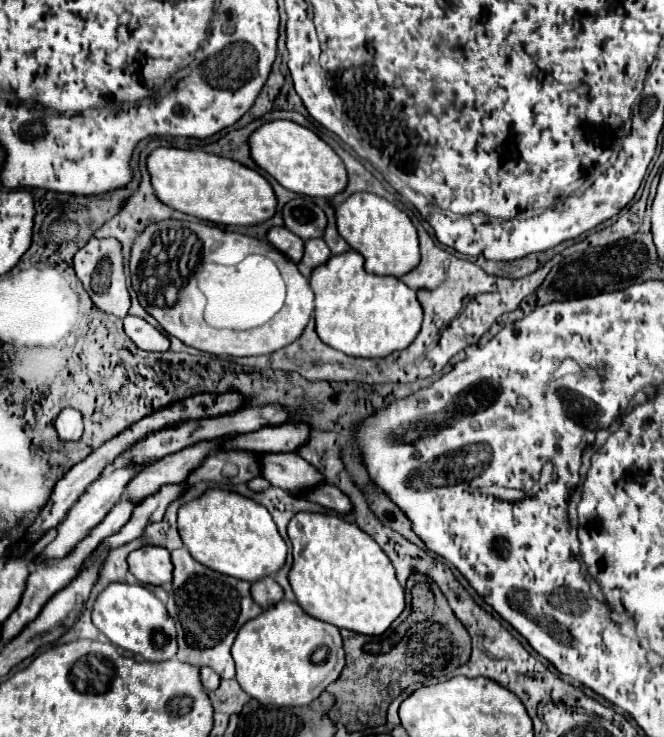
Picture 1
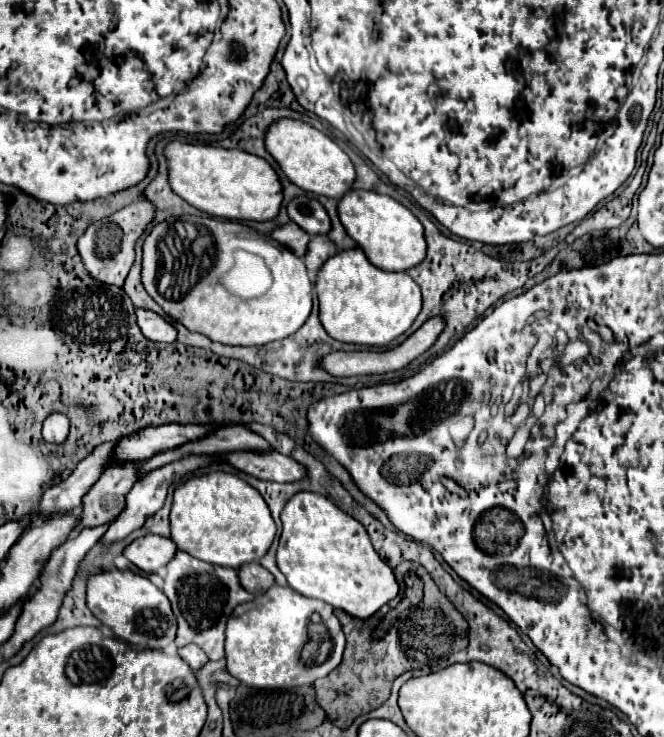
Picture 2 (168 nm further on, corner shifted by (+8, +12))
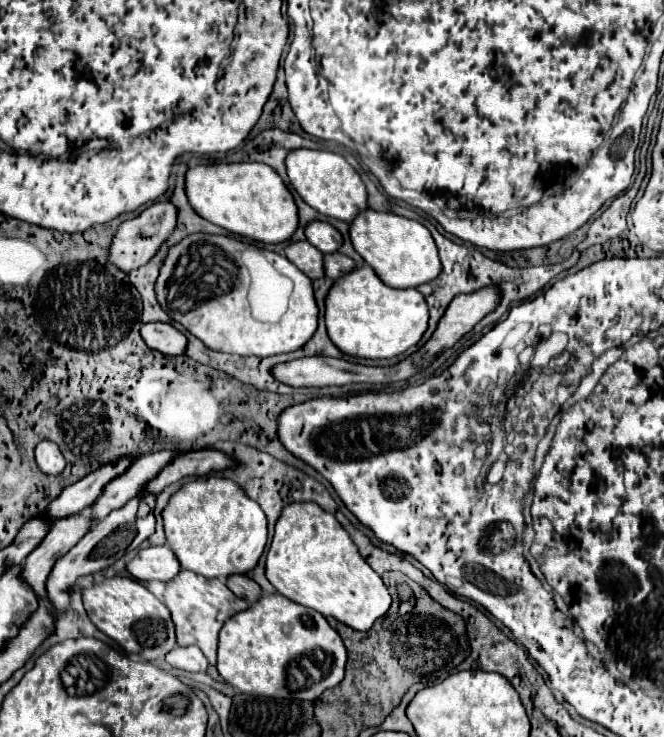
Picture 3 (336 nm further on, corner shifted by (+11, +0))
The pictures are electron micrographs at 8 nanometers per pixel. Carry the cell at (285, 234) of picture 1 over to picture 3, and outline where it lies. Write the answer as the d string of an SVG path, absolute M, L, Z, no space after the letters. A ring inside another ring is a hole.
M307 240L291 242L289 246L285 246L285 256L297 268L301 268L311 280L323 276L323 254L315 246L311 246Z

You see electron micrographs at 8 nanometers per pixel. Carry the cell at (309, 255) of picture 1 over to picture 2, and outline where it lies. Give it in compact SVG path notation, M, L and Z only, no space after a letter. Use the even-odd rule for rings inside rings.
M312 236L310 240L310 246L308 246L308 256L304 258L304 264L310 272L310 276L314 278L316 272L320 270L320 266L332 258L336 254L336 244L328 238L328 236Z

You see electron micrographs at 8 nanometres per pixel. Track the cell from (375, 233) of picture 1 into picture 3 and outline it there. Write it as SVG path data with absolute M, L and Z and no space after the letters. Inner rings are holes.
M367 208L365 212L359 212L351 222L349 236L359 256L391 288L417 288L425 282L431 282L441 272L437 246L429 230L417 220Z

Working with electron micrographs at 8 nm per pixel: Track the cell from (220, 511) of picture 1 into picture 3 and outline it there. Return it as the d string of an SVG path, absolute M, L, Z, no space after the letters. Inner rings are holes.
M199 478L187 482L179 492L175 492L163 510L163 526L167 534L167 544L175 552L177 560L185 570L197 572L205 578L219 578L231 574L245 574L257 566L265 544L267 544L267 520L263 510L255 500L245 496L233 480L227 478Z

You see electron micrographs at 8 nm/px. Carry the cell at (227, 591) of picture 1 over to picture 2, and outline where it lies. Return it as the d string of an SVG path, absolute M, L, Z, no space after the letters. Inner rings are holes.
M178 550L174 560L170 560L166 566L162 590L172 602L172 610L178 620L176 646L182 648L186 644L198 644L210 660L224 658L224 626L232 610L238 604L254 598L250 592L242 588L236 568L214 566L182 550Z

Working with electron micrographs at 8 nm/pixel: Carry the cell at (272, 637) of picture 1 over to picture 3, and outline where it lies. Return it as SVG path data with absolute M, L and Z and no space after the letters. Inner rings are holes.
M265 594L245 612L231 616L219 632L217 670L243 694L317 700L321 692L343 680L347 652L327 620L281 594Z

